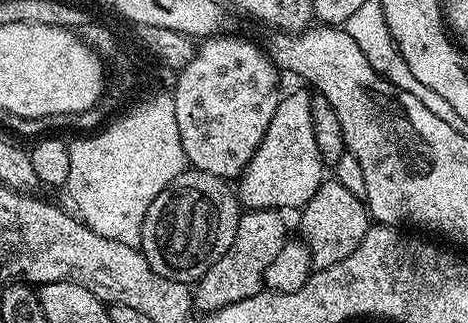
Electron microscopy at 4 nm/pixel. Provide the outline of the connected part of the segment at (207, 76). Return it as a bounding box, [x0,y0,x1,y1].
[173,35,281,178]

